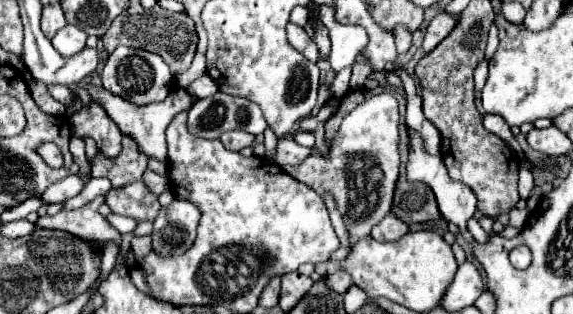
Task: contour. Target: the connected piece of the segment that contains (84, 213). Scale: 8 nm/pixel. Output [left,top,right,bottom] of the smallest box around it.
[38,197,120,247]

